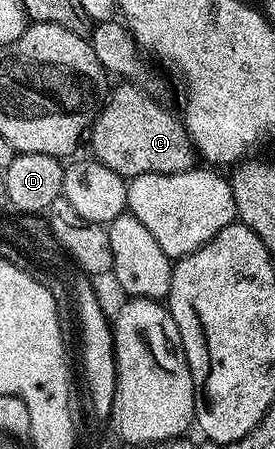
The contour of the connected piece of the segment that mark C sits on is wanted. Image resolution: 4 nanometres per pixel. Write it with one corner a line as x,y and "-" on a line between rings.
117,85
114,89
112,86
107,100
102,104
100,113
88,130
87,145
88,141
90,147
93,148
93,157
126,179
132,179
139,175
151,175
152,173
159,175
182,173
194,168
195,165
193,140
185,129
184,120
178,114
176,117
175,114
168,113
151,94
144,93
137,85

